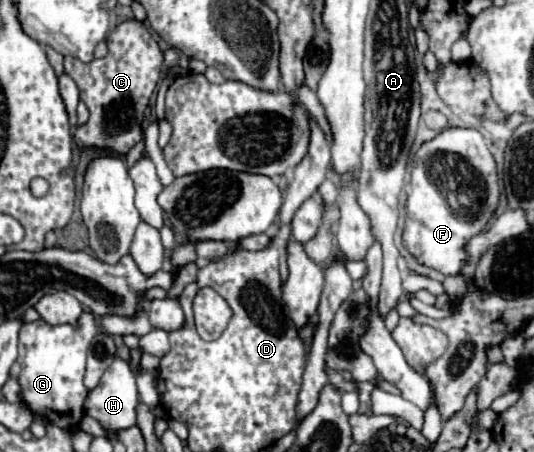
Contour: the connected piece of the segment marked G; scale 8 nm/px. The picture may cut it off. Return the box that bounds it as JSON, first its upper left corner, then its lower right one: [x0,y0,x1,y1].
[17,311,99,433]

